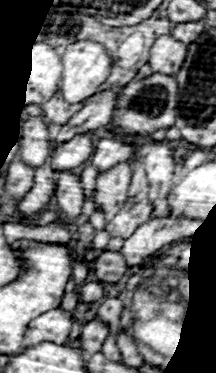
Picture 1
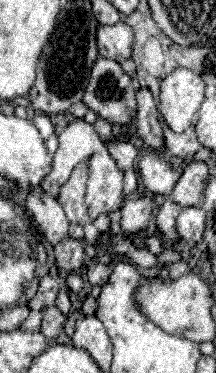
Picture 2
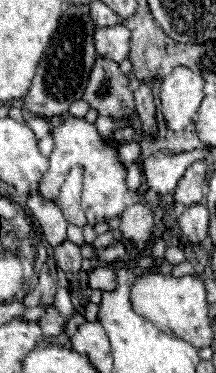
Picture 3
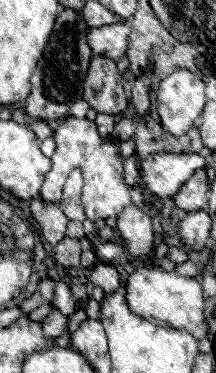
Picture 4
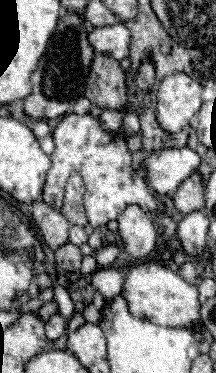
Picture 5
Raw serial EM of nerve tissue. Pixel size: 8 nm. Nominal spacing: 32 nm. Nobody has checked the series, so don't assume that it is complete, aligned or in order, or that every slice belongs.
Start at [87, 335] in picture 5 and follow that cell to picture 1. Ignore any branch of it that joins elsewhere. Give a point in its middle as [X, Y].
[53, 326]

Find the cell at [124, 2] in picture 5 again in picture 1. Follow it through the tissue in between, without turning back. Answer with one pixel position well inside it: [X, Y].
[185, 8]

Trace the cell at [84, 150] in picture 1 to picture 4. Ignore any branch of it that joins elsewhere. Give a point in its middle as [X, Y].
[163, 173]

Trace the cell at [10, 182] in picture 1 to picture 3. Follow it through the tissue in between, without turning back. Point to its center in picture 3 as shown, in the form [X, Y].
[194, 222]

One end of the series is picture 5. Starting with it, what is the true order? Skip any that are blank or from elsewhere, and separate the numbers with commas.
5, 4, 3, 2, 1

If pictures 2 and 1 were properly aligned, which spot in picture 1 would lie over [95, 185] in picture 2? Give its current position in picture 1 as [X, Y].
[119, 193]

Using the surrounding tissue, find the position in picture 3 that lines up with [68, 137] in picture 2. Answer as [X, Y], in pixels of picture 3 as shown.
[65, 137]

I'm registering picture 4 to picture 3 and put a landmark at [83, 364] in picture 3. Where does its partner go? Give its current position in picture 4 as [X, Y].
[84, 360]

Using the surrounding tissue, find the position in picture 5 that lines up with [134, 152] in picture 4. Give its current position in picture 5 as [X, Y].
[138, 150]

